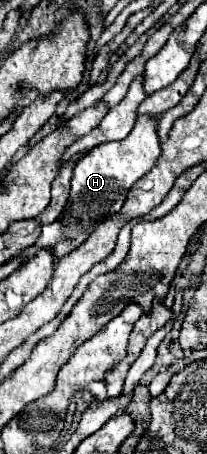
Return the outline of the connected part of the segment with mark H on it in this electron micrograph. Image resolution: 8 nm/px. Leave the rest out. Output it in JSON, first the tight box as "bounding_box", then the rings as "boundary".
{"bounding_box":[20,115,160,259],"boundary":[[[148,115],[136,119],[136,125],[126,139],[102,143],[102,145],[94,147],[92,151],[88,151],[84,157],[80,157],[80,163],[76,163],[76,167],[74,167],[70,197],[62,211],[64,217],[56,219],[50,225],[44,225],[38,241],[32,247],[24,249],[20,253],[20,257],[30,259],[38,251],[48,249],[48,251],[52,251],[52,255],[56,259],[62,259],[64,255],[68,255],[70,251],[80,247],[90,237],[90,233],[94,231],[98,221],[102,223],[106,217],[120,211],[128,189],[144,173],[148,173],[150,167],[154,167],[158,155],[160,155],[160,145],[158,145],[158,135],[156,135],[156,119],[148,117]]]}

